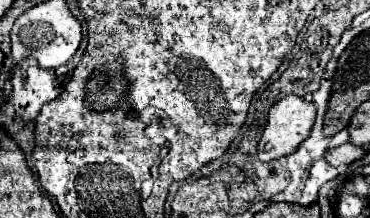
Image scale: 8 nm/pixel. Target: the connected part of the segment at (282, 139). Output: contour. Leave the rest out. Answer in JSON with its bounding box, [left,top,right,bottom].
[259,95,317,161]

